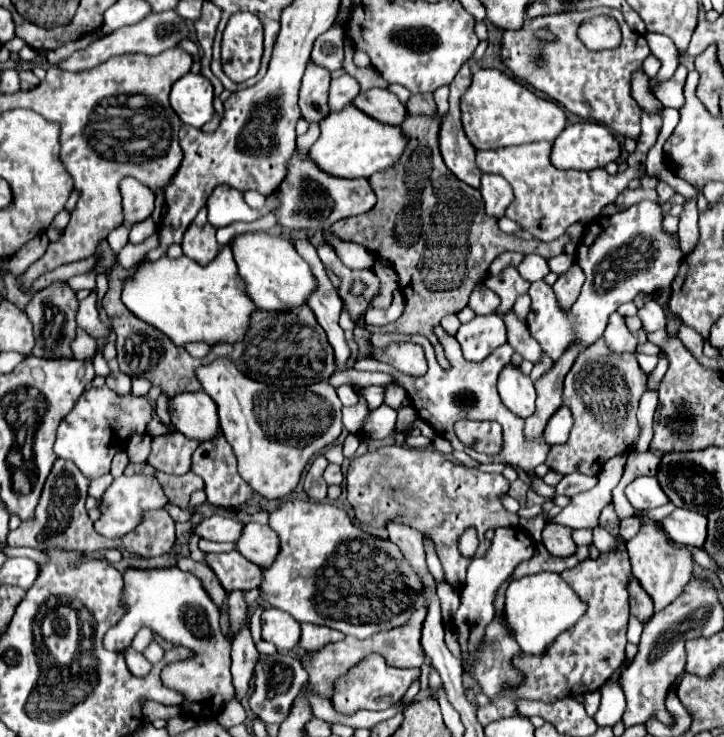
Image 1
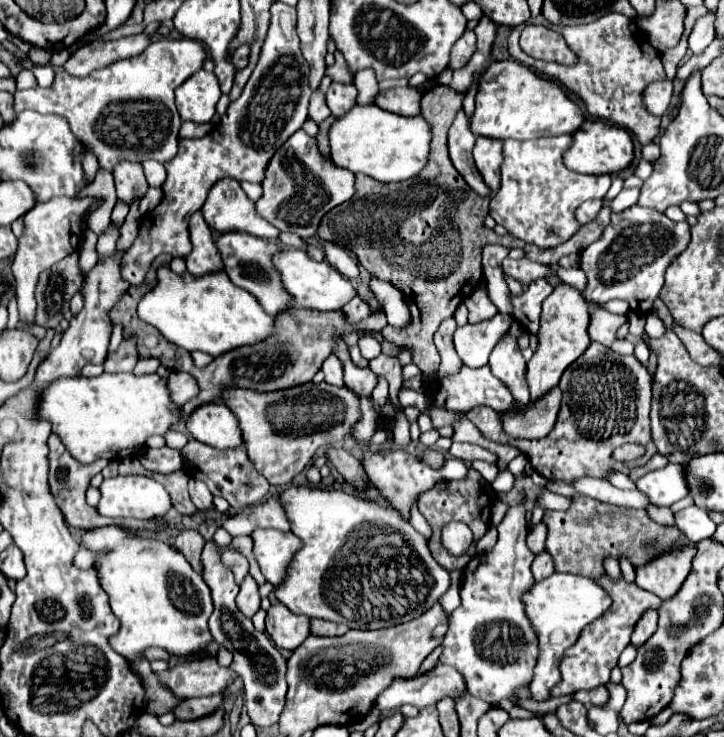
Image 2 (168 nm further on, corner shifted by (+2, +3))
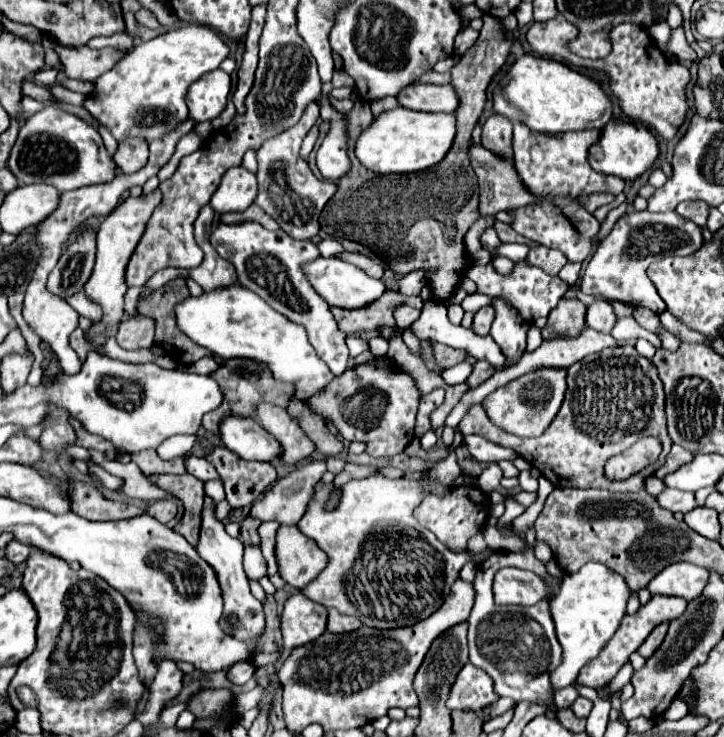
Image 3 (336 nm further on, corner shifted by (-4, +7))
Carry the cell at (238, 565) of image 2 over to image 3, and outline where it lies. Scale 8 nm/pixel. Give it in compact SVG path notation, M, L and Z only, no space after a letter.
M246 517L242 521L242 541L244 543L258 543L260 541L260 535L258 535L258 527L260 527L260 519L254 519L254 517Z

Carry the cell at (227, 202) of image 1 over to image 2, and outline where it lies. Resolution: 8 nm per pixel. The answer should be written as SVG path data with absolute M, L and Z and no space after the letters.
M220 179L208 193L208 199L202 207L202 213L204 213L204 219L206 223L220 231L220 233L226 233L226 231L244 231L244 233L250 233L250 235L256 235L260 239L278 239L280 237L280 231L268 223L266 219L262 219L258 213L256 213L256 207L254 203L248 199L248 195L242 191L240 183L234 181L234 179Z

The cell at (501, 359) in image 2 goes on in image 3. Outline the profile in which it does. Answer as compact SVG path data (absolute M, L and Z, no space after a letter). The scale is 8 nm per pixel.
M492 297L490 305L496 311L490 335L500 345L502 353L508 359L508 365L514 365L526 351L526 331L530 325L520 319L516 307L504 297Z

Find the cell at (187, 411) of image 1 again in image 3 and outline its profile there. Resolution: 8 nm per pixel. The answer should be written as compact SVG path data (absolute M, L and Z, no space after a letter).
M224 419L220 433L224 445L246 461L274 463L282 457L282 445L256 419Z

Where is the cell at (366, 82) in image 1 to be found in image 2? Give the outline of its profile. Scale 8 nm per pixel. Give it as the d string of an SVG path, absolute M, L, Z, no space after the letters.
M336 51L334 57L336 57L336 63L326 69L328 77L332 77L332 81L338 81L338 83L352 83L354 77L352 77L352 73L348 69L348 63L346 63L344 55L340 51Z

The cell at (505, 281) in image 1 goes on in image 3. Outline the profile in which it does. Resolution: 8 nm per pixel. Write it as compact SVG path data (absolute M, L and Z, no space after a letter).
M538 245L538 247L532 247L528 257L526 257L528 263L540 267L542 271L546 271L548 275L558 275L558 271L566 265L566 259L564 255L560 255L560 251L556 249L548 249L544 245Z

